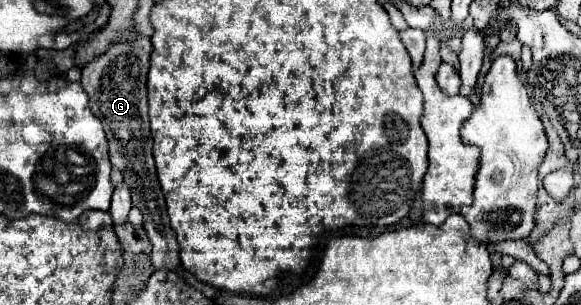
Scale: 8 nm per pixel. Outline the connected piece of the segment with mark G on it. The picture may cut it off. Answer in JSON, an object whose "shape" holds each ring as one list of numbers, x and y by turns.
{"shape":[[137,36,133,44,117,42,103,56,97,56,93,62,81,70,81,86,89,94,89,106,95,116,101,120,107,140,109,140,109,158,111,164,123,172,125,182,131,186,133,204,143,214,143,226,153,244,151,260,155,270,179,272,179,246,173,228,169,226,169,214,165,208,165,198,157,180,155,160,153,160,153,138,149,132,149,114,147,114,147,72,151,56,151,40,147,36]]}

